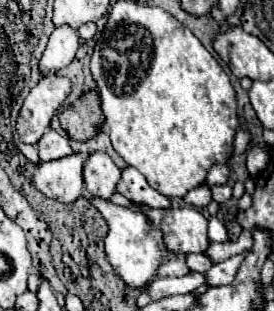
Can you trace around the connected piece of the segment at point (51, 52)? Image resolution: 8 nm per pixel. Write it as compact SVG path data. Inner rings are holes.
M59 26L49 36L47 48L39 60L39 72L59 72L61 68L69 66L75 58L75 52L79 48L79 36L69 26Z

